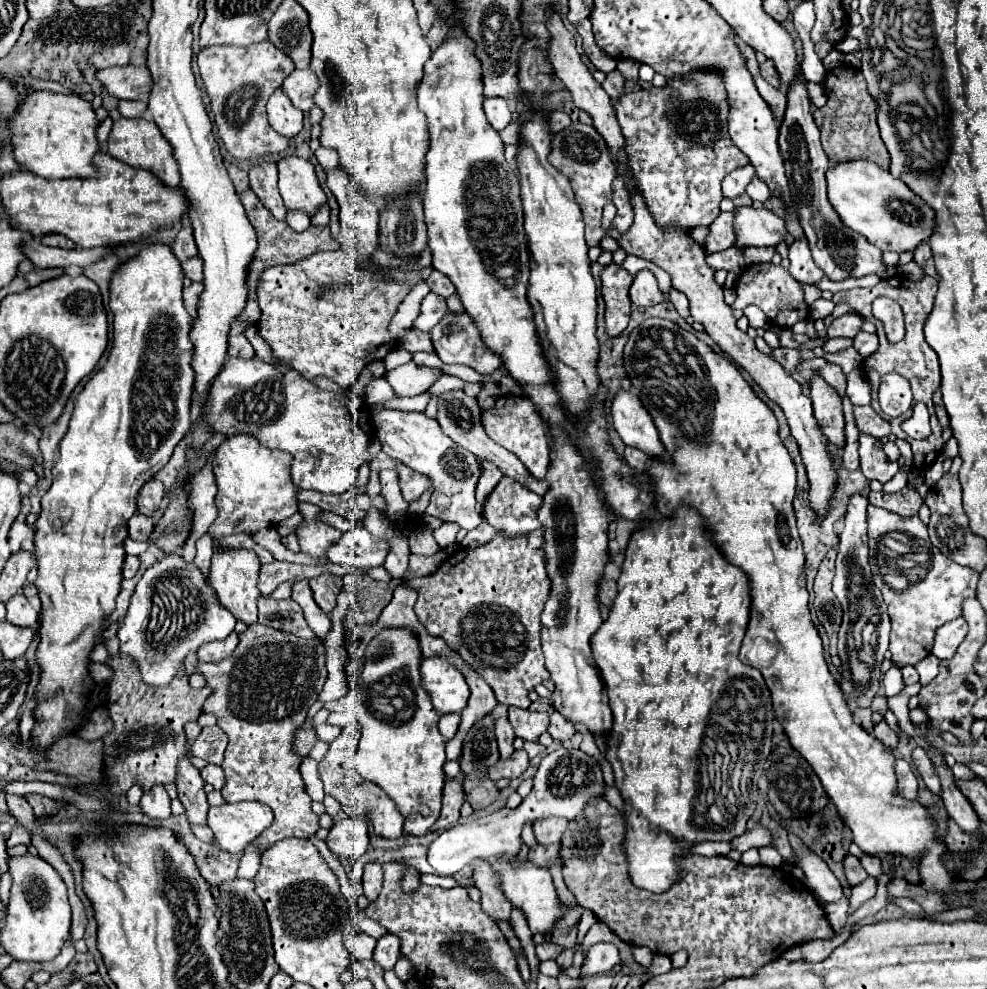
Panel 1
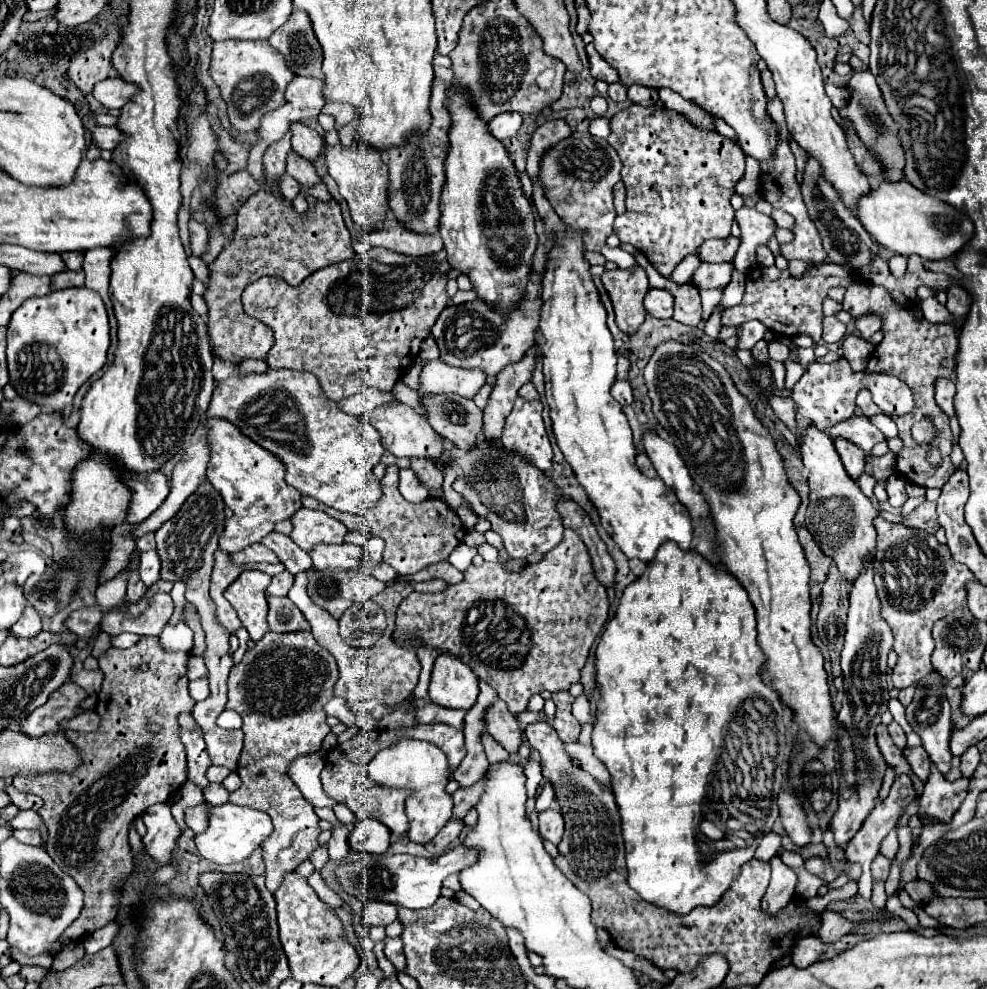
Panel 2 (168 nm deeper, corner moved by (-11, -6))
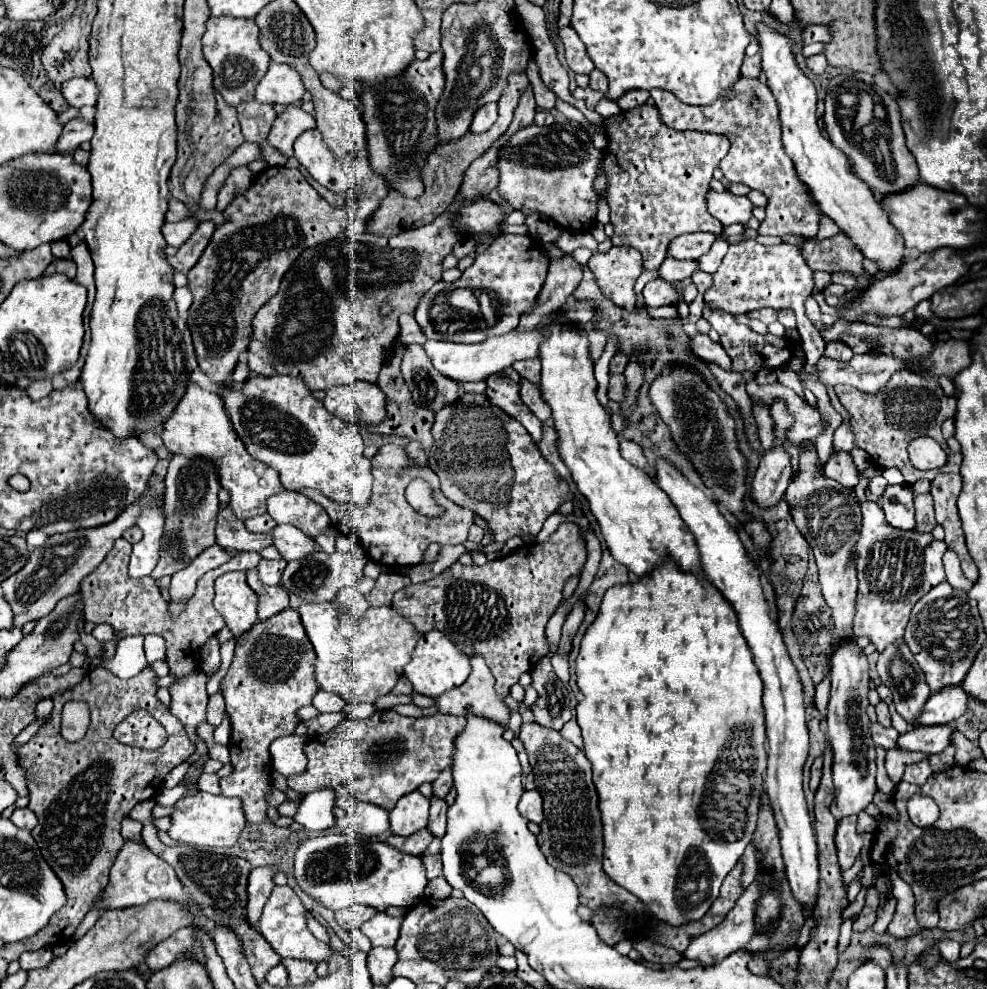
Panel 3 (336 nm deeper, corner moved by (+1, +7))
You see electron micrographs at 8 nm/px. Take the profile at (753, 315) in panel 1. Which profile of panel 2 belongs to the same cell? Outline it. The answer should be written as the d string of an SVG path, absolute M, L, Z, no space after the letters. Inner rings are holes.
M749 320L741 326L739 330L739 348L751 350L767 332L767 326L761 324L759 320Z

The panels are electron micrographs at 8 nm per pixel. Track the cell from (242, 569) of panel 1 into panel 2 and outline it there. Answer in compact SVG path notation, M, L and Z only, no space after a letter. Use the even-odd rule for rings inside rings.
M245 570L225 590L225 598L237 610L243 626L249 630L251 640L259 640L267 630L267 596L265 590L271 576L259 570Z

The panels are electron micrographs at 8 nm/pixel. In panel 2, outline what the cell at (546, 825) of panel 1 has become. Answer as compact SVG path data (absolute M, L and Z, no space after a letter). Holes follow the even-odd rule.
M553 806L545 812L539 812L539 832L541 832L541 838L553 842L555 846L561 842L561 838L565 834L565 820L557 806Z

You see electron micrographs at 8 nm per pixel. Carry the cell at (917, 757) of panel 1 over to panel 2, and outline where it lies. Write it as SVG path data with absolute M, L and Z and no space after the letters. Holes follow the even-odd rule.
M905 748L903 750L911 770L915 772L915 776L921 780L921 782L927 782L929 778L929 770L931 770L931 760L927 756L927 752L923 748Z

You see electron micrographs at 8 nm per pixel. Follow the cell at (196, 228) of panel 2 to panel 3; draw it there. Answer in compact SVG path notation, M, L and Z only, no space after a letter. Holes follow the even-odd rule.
M169 199L169 211L165 213L165 219L167 221L183 221L185 217L189 215L189 211L185 209L185 205L181 203L181 201L177 201L177 199Z

